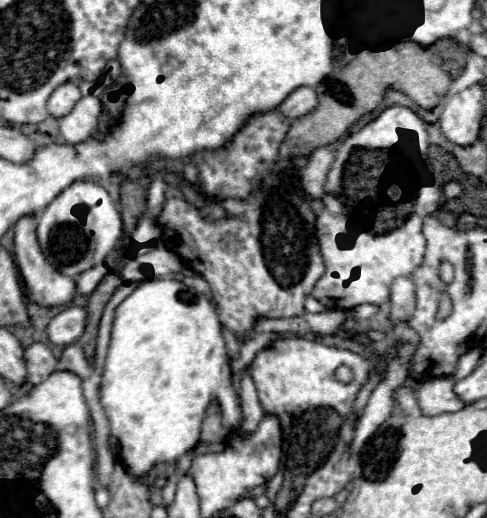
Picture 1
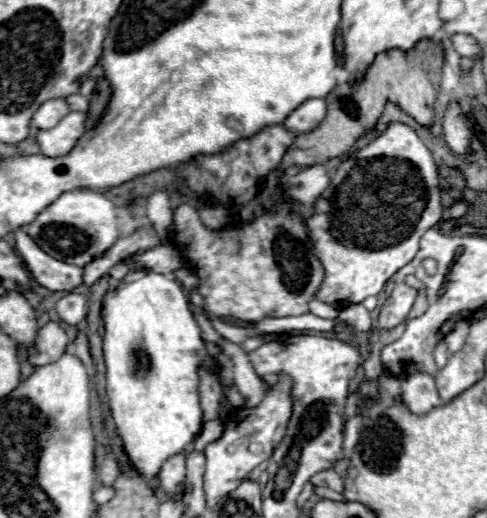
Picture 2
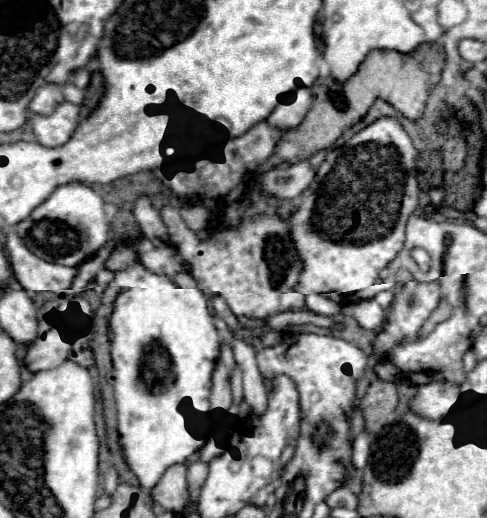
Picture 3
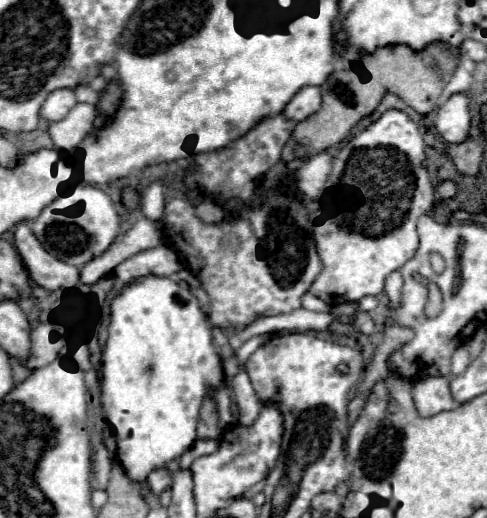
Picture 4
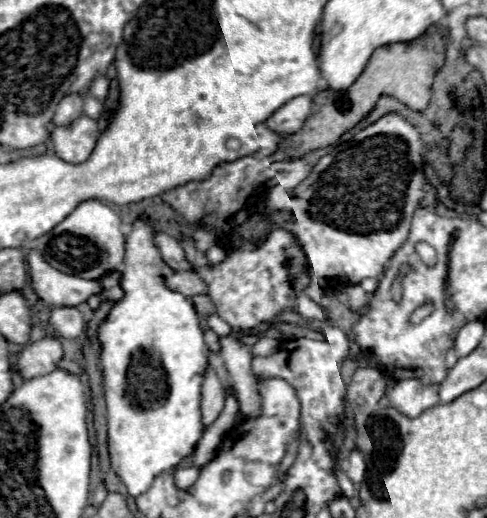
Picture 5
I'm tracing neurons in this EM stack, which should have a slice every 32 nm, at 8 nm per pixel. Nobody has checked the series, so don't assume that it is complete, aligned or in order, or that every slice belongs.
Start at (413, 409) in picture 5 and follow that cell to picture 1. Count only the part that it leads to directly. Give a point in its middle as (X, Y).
(435, 395)

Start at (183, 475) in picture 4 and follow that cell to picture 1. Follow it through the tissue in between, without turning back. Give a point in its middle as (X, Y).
(185, 513)

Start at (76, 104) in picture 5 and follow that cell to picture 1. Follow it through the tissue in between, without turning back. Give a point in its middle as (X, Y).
(64, 98)

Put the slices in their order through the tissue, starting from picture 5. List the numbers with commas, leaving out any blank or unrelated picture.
5, 3, 2, 4, 1

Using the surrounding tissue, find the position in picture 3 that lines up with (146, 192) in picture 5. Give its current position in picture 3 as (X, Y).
(131, 170)

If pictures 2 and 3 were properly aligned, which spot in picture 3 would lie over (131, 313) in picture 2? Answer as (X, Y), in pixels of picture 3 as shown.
(149, 319)

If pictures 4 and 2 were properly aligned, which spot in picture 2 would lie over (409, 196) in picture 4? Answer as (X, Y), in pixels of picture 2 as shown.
(418, 212)

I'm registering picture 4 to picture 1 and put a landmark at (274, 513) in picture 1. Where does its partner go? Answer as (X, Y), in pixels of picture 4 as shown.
(271, 509)

